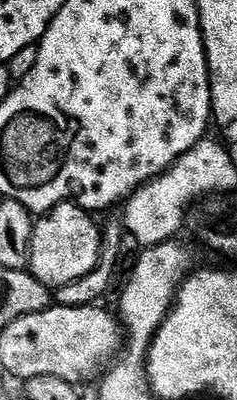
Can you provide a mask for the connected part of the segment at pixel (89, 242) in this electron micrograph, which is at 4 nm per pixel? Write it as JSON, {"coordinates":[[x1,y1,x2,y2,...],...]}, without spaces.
{"coordinates":[[68,199,56,205,55,208,46,210,43,217,34,222,31,235,31,252,29,254,29,269,44,285,48,287,62,287,73,283,77,279,89,275,89,271,95,270,99,262,99,255,103,252,105,237,99,234,99,225,82,209,82,204,74,205,74,200]]}

